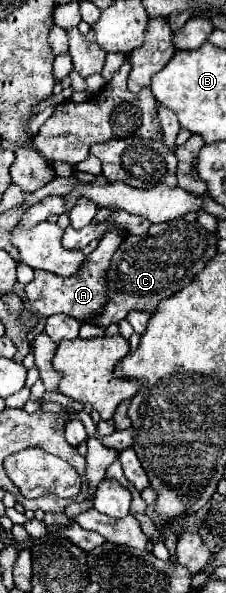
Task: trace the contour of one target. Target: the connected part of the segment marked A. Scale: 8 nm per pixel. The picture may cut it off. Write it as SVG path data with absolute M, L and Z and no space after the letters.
M110 229L104 239L98 243L98 247L86 257L84 265L80 271L72 277L58 277L54 273L44 273L44 271L34 271L34 279L24 287L32 289L32 309L40 315L56 315L64 313L74 317L76 321L90 321L94 315L100 313L100 309L108 301L108 291L106 291L106 271L110 267L110 257L122 243L122 235L116 229Z

